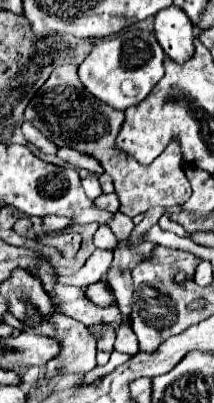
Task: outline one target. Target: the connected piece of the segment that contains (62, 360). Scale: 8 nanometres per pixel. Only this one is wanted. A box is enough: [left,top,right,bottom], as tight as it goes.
[25,308,97,380]

